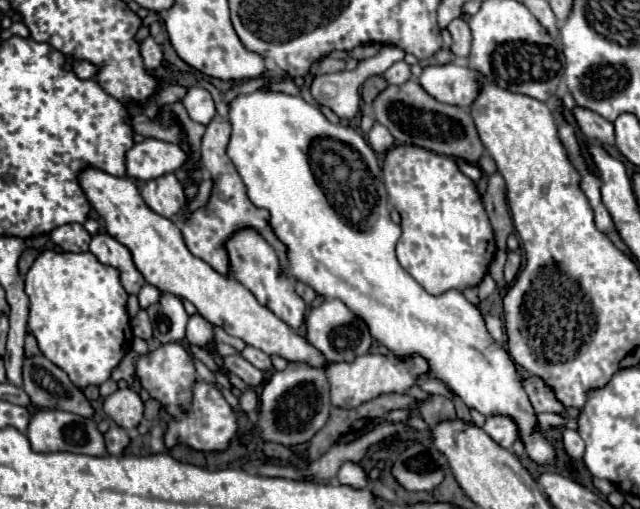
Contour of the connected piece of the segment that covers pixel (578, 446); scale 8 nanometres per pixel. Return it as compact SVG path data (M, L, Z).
M566 429L562 433L562 441L564 441L564 449L566 449L566 453L570 457L580 459L584 455L584 441L582 441L582 437L574 429Z

